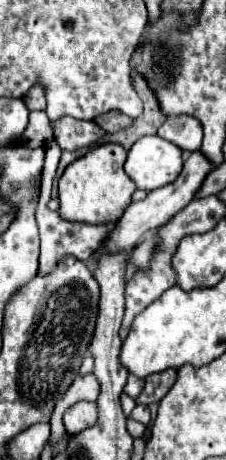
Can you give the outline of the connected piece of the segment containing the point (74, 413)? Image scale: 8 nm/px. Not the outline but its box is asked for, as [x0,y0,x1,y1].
[63,402,97,434]

